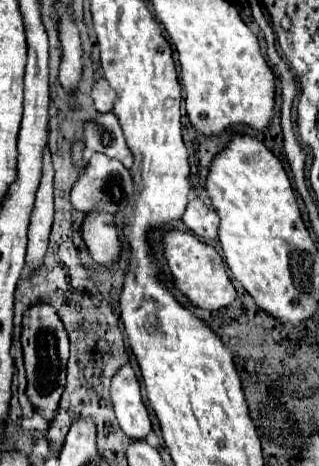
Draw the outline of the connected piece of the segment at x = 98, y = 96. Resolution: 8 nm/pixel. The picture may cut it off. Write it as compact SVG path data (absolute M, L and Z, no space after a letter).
M98 80L98 82L94 84L92 98L94 98L96 110L98 110L100 114L104 114L104 112L112 112L112 108L114 108L114 100L116 100L116 92L108 86L106 80Z

